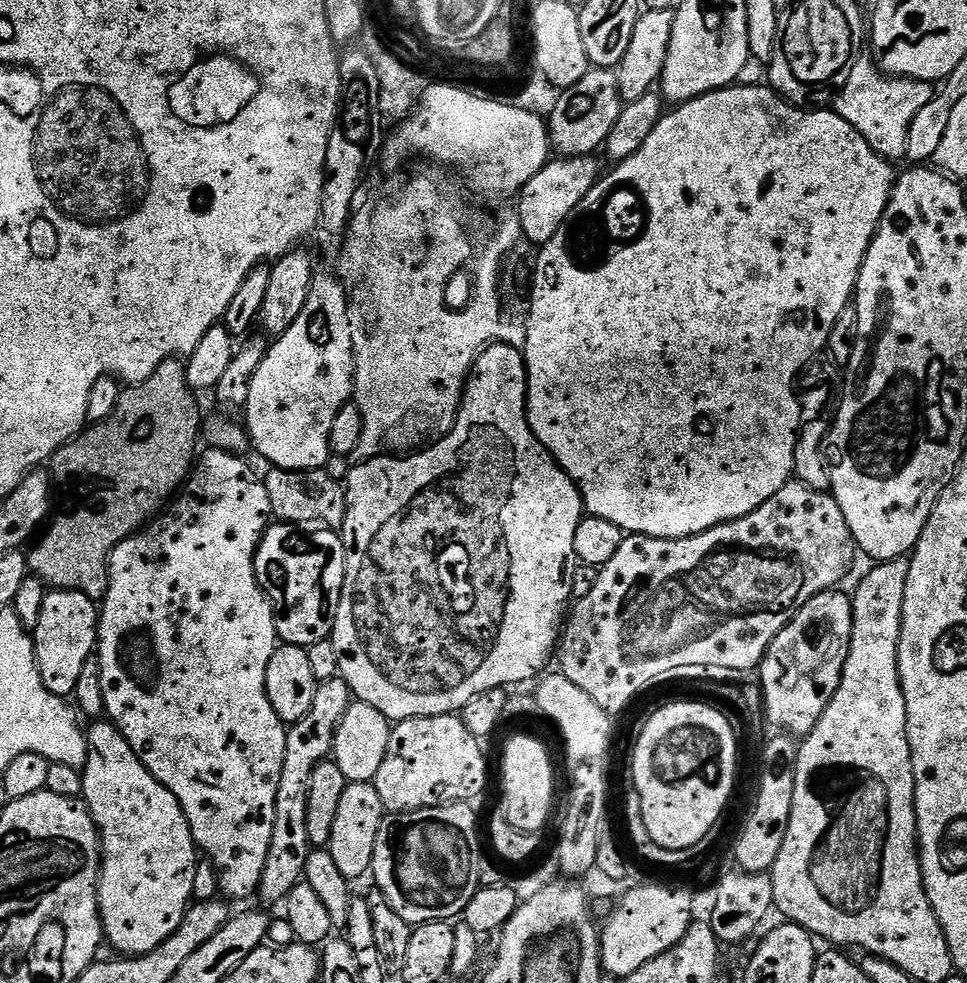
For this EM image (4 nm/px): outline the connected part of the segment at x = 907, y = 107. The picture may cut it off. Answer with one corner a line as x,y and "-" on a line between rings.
862,58
850,70
850,78
846,86
836,93
834,110
870,146
878,155
887,158
889,161
903,161
906,157
906,138
910,134
910,122
914,122
914,117
918,115
918,110
926,106
932,100
934,88
926,80
907,80
904,76
887,76
880,71
875,59

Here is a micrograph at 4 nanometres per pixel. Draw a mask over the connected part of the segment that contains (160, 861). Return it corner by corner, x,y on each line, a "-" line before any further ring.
110,722
103,723
92,729
89,727
86,732
88,756
82,769
82,800
100,831
100,921
104,923
104,939
120,951
117,953
135,958
162,946
162,942
182,926
182,918
194,900
192,891
198,849
178,798
174,798
174,794
146,770
120,731

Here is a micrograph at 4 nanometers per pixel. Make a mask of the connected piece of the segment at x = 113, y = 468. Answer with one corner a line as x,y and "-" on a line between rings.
180,358
167,360
166,362
162,362
162,366
158,366
158,370
154,370
154,374
150,374
150,378
146,378
146,382
125,387
123,391
121,391
120,397
118,398
118,406
114,410
114,414
110,414
110,418
106,418
102,422
85,427
84,431
81,432
75,440
68,441
63,448
59,448
58,451
52,455
50,461
51,479
54,481
55,487
57,484
57,486
68,495
68,500
72,504
65,506
64,513
62,513
56,521
54,521
55,519
51,521
51,524
53,523
52,529
49,530
48,536
41,535
39,537
39,540
41,539
40,545
38,545
33,552
29,551
27,553
28,571
31,575
38,577
49,589
59,590
65,588
71,592
86,594
91,600
97,602
103,601
104,595
108,592
108,560
112,556
112,551
116,549
122,541
129,540
130,537
141,531
141,529
153,518
161,515
165,505
181,491
182,485
187,481
194,467
194,461
198,456
198,451
196,452
196,443
200,440
200,408
196,405
196,400
198,400
197,393
192,391
191,386
188,384
188,379
186,378
185,361

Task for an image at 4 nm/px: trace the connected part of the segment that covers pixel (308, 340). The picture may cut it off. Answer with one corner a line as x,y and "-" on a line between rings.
317,271
312,277
310,298
306,298
306,307
302,309
302,314
298,314
298,319
294,321
294,326
290,326
290,330
286,330
271,341
268,352
262,358
262,366
258,366
258,370
254,370
254,378
250,382
250,398
248,399
248,407
246,409
246,415
248,415
246,431
251,447
253,449
256,447
260,451
261,458
269,460
267,463
271,467
285,468
295,472
310,472
323,469
327,465
324,463
330,460
330,426
334,426
334,418
338,418
338,410
342,410
342,406
349,403
354,396
356,341
357,337
355,335
352,336
352,312
348,309
348,296
344,293
343,286
340,285
334,273

